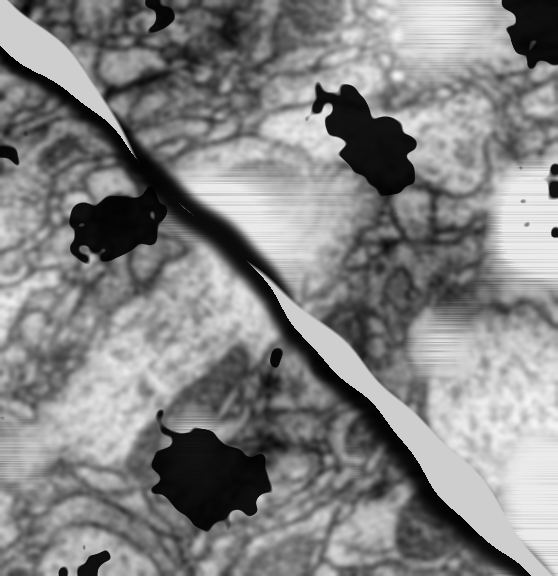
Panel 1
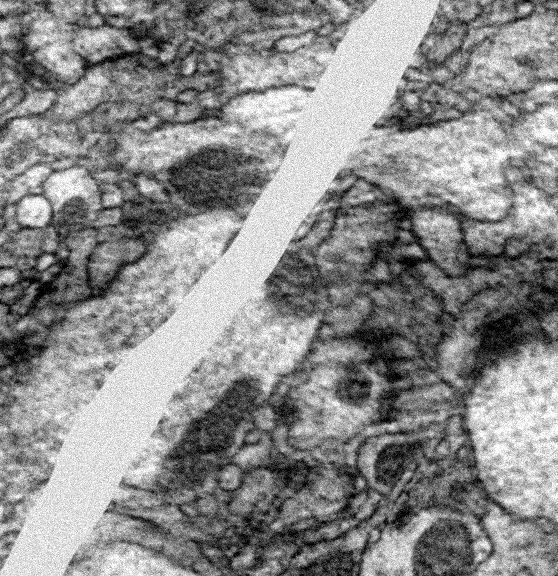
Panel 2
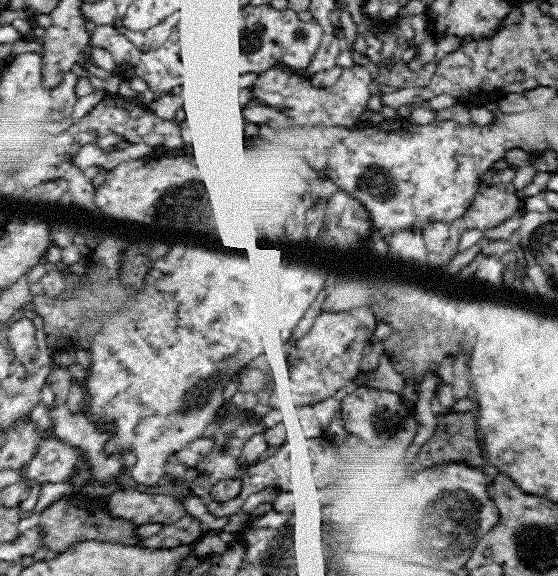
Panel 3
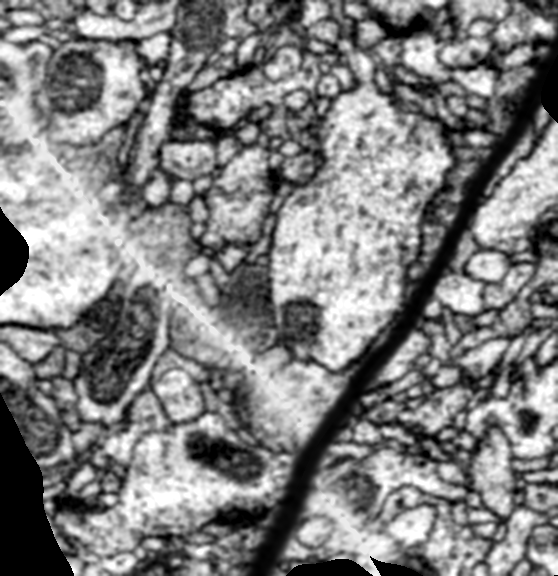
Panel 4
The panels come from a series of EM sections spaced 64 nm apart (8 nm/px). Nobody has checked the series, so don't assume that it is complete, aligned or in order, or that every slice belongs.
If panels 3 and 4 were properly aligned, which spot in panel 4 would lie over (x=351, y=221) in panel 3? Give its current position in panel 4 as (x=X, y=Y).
(x=259, y=423)

